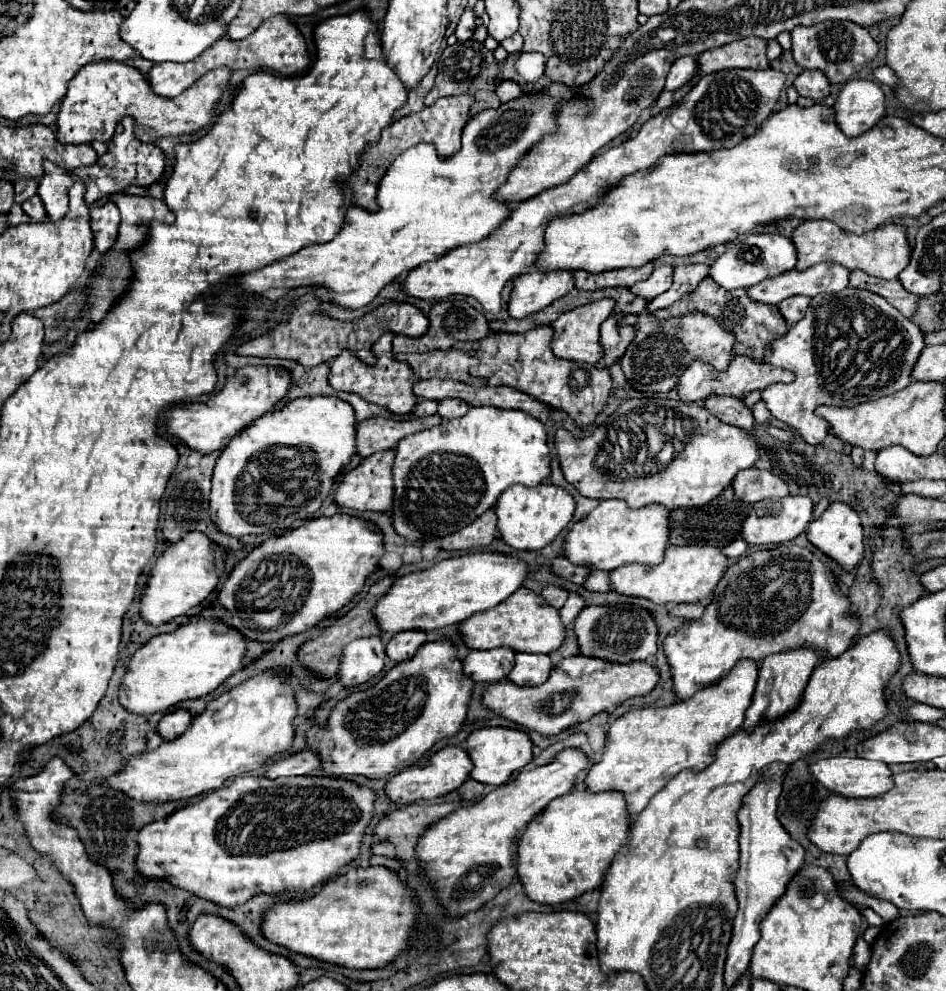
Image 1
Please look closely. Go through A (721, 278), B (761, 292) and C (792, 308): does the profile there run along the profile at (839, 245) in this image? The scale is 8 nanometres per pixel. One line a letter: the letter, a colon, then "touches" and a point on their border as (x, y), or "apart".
A: touches (795, 251)
B: touches (823, 262)
C: apart

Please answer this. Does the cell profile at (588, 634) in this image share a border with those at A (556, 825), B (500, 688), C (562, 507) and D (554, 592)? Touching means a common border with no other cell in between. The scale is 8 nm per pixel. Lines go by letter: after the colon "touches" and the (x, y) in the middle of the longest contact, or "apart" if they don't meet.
A: apart
B: touches (614, 662)
C: apart
D: apart

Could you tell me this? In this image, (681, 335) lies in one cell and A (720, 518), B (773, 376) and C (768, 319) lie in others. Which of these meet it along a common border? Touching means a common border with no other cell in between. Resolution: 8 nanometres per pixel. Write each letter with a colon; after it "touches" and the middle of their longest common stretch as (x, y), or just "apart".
A: apart
B: touches (706, 364)
C: touches (704, 314)

